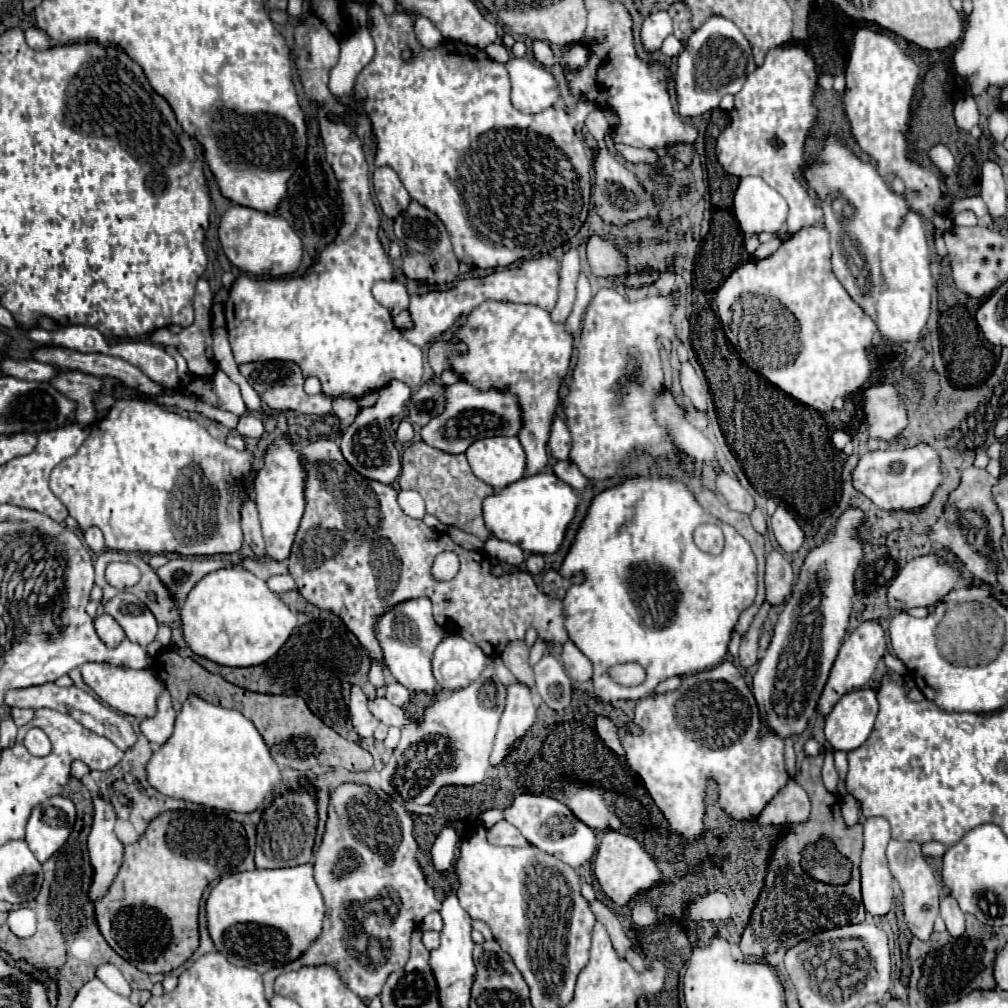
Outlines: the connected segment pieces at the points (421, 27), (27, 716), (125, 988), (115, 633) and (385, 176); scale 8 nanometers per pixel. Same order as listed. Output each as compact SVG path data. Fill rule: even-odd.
M417 15L415 17L415 33L417 33L417 41L423 47L437 47L443 43L443 35L441 31L437 31L435 25L429 23L429 19Z
M13 707L11 709L11 717L13 717L17 727L23 727L33 719L33 709L17 709L17 707Z
M101 965L97 969L97 979L101 979L109 989L113 989L113 991L117 991L121 995L129 995L131 993L125 977L121 975L121 971L115 965Z
M107 613L95 617L95 631L101 637L101 641L105 645L109 645L109 647L115 647L117 643L121 643L125 639L125 633L119 627L119 623L111 615L107 615Z
M391 167L375 169L372 176L372 185L383 213L391 219L401 215L411 201L407 189L403 187L403 183L399 181L397 173Z

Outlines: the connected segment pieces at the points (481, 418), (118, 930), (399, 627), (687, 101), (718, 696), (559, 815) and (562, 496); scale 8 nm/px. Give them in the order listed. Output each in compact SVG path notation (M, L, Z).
M459 381L455 385L447 387L447 407L443 415L437 419L431 419L423 429L421 437L427 445L437 447L447 453L465 453L467 447L479 439L487 437L517 437L523 429L523 411L519 405L519 397L509 391L509 387L489 387L489 389L477 389L469 385L467 381Z
M165 811L159 813L143 831L143 835L125 847L123 865L115 877L109 893L101 903L95 903L95 921L109 943L125 961L143 973L169 973L183 965L199 945L197 915L199 899L205 887L221 875L237 869L245 859L245 829L231 821L223 811Z
M425 597L403 601L383 615L377 617L375 623L375 637L383 651L383 661L391 675L411 691L425 691L429 695L443 693L441 687L437 687L437 681L431 673L431 655L437 647L437 643L443 641L443 629L435 623L431 615L431 601Z
M723 17L707 19L685 43L683 53L677 59L675 93L677 93L677 111L683 119L695 119L707 111L717 109L723 95L735 95L741 91L745 77L755 69L751 47L739 27Z
M723 661L715 669L685 677L683 685L675 691L641 699L635 707L633 723L641 729L639 735L619 731L627 763L643 779L649 795L653 797L661 813L667 817L671 829L685 835L687 839L699 837L703 833L703 797L707 779L715 779L719 785L721 809L733 819L745 821L757 819L765 805L779 793L779 789L785 787L789 779L783 761L783 741L767 729L759 729L761 719L753 693L741 673L729 661Z
M519 795L511 807L507 807L503 811L491 809L481 815L481 821L487 829L493 827L501 819L513 823L531 845L535 845L537 849L541 849L545 853L555 855L557 859L561 859L563 863L567 863L575 869L581 867L583 863L587 863L593 857L595 847L597 847L597 837L595 837L593 829L589 829L585 823L581 823L563 803L559 803L547 795Z
M543 471L533 477L523 477L503 491L493 493L483 503L483 515L485 525L497 539L519 545L529 553L555 553L575 519L579 501L579 495L565 481L557 479L551 471Z

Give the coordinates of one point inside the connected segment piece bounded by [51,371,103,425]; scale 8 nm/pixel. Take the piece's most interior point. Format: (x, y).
(83, 389)

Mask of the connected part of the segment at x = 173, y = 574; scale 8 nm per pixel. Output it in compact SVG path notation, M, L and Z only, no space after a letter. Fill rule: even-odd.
M177 557L159 567L155 573L161 579L161 583L167 587L171 599L181 605L187 599L187 593L193 589L193 585L205 577L207 573L225 567L227 563L221 559L187 559L187 557Z

